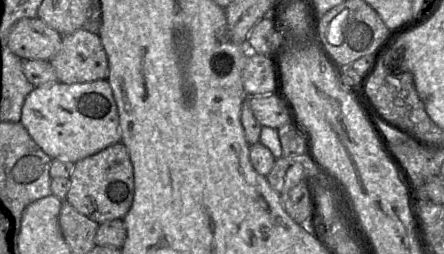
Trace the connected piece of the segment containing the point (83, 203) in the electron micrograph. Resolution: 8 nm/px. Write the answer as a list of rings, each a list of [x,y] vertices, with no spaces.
[[[121,142],[76,162],[69,180],[68,193],[62,200],[99,225],[114,219],[123,219],[132,205],[133,166],[127,148]]]

